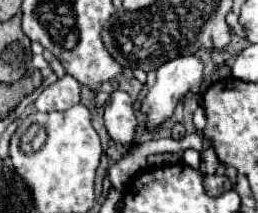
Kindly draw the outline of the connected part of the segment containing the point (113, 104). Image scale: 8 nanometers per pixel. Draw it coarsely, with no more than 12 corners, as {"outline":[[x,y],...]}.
{"outline":[[115,90],[105,106],[105,126],[119,148],[135,136],[127,92]]}

